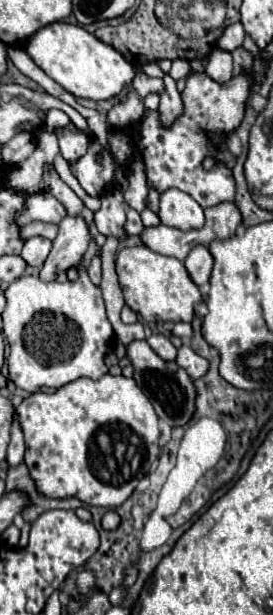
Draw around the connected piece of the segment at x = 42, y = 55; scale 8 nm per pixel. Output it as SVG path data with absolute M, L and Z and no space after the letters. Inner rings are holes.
M57 21L41 27L25 41L23 49L37 67L41 67L53 81L57 81L65 91L73 93L75 97L85 97L93 101L111 99L123 87L131 85L131 63L125 61L125 57L111 45L99 41L93 33L85 31L81 25Z

